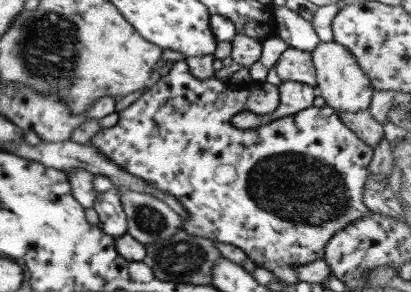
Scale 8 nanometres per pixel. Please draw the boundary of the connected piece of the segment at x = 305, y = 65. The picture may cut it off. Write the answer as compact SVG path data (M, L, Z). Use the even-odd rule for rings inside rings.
M289 47L281 54L274 67L282 82L301 82L313 88L317 87L311 53Z

